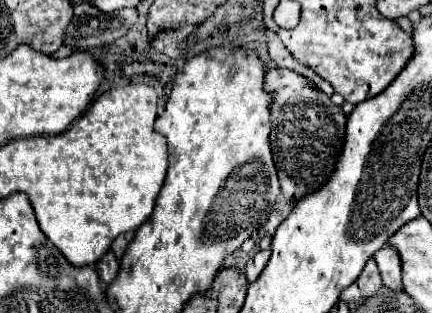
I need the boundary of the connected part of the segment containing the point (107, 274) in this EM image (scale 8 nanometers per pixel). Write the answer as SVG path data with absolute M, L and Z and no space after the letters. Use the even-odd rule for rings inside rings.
M108 251L108 253L98 261L96 269L98 269L98 273L100 273L100 279L102 279L104 283L110 283L110 281L116 279L116 273L118 273L118 269L120 269L120 263L118 263L118 259L114 257L114 253Z

